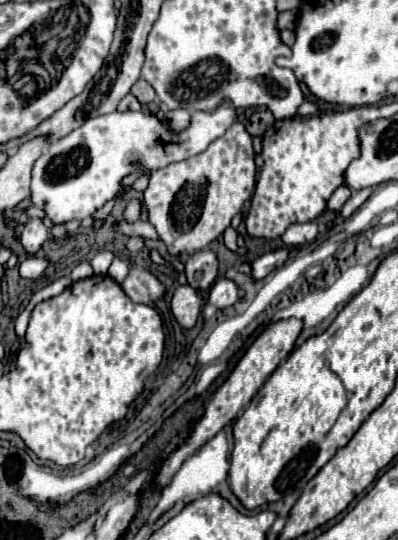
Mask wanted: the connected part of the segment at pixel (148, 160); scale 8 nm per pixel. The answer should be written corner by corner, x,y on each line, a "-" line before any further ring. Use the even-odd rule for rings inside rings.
227,103
215,109
215,113
191,113
191,125
181,133
169,131
165,121
143,111
113,111
93,117
69,135
53,141
47,153
39,157
33,167
31,201
45,211
51,223
69,223
73,219
83,221
119,193
123,177
141,169
155,171
173,161
203,153
211,141
221,137
227,127
233,125
235,119
235,109
-
129,153
137,153
139,161
131,163

